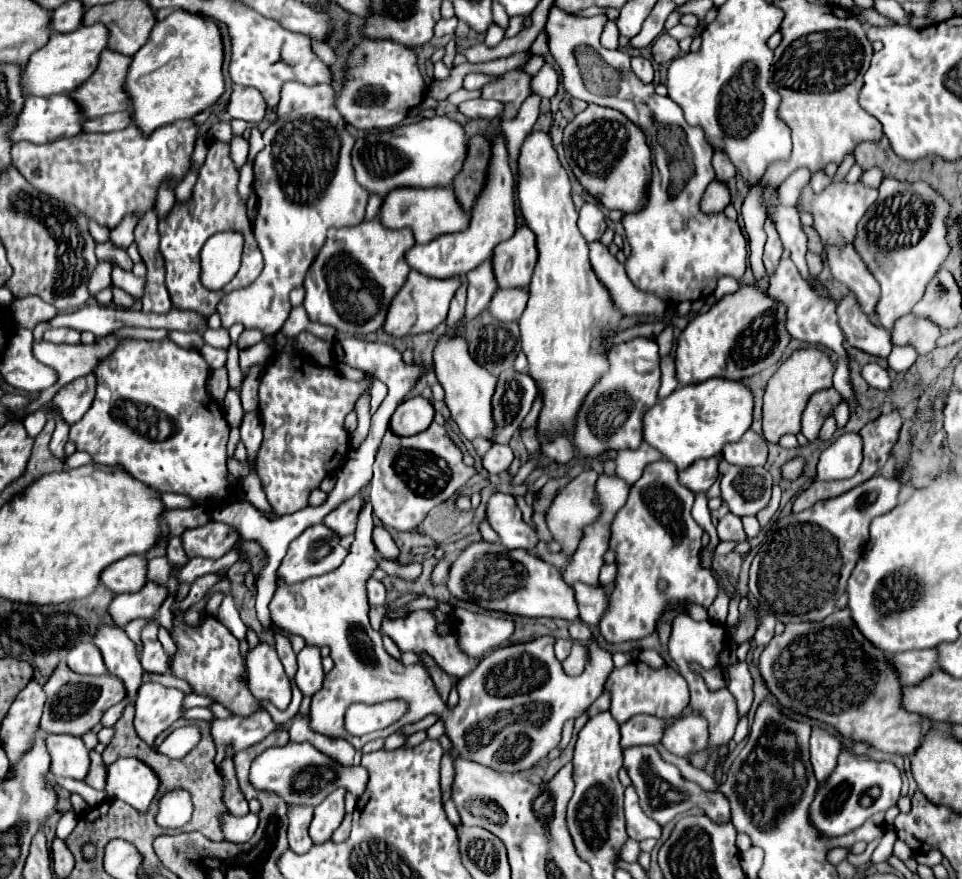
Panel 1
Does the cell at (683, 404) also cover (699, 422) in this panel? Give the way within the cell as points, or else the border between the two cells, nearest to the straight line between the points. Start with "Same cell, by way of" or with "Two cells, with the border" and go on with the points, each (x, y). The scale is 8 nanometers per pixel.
Same cell, by way of (698, 423)

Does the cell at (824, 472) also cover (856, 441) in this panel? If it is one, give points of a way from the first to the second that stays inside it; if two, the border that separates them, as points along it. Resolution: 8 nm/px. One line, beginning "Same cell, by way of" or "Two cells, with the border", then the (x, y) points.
Same cell, by way of (838, 454)

